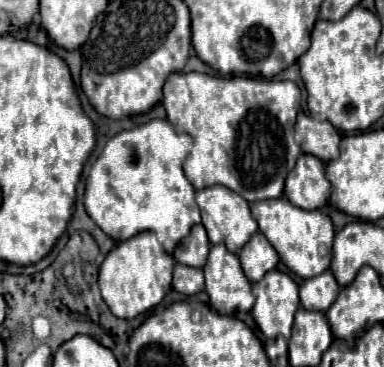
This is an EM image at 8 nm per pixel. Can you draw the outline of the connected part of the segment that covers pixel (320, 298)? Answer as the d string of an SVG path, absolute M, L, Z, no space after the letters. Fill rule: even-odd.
M324 271L316 277L306 279L300 285L300 301L308 311L326 311L330 303L334 303L340 287L332 275L332 271Z

